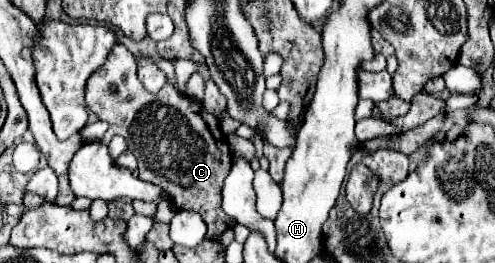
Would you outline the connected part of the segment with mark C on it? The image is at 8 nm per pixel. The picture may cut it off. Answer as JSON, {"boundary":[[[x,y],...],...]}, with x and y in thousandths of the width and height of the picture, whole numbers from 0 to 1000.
{"boundary":[[[232,171],[216,240],[180,293],[176,407],[220,468],[204,544],[220,551],[228,513],[244,513],[281,612],[281,673],[333,719],[358,795],[406,810],[422,856],[418,901],[430,909],[471,856],[471,833],[446,802],[446,719],[467,650],[467,582],[442,460],[341,316],[317,361],[301,354],[273,278],[269,202],[253,171]]]}

